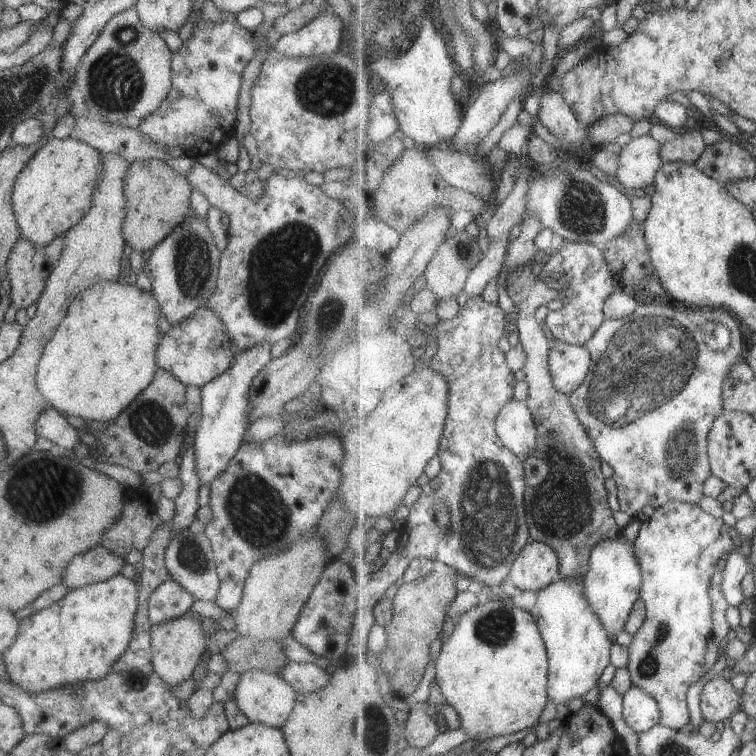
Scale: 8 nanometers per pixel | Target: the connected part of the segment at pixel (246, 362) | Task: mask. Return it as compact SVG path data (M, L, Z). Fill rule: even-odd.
M261 341L245 350L237 351L234 355L235 362L225 372L199 388L201 415L193 434L192 453L200 486L209 484L219 476L239 448L244 430L251 424L246 420L246 392L252 376L269 362L270 347L269 341Z

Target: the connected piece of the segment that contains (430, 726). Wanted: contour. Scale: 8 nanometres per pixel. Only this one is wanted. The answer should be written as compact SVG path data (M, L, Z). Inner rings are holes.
M416 706L412 707L404 727L404 737L410 749L424 751L425 746L435 742L440 731L437 722L429 713L417 710Z

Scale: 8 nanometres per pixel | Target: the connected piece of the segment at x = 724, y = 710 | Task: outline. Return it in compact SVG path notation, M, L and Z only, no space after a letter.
M715 676L701 690L703 720L712 723L727 720L740 710L743 699L743 692L739 694L729 679Z

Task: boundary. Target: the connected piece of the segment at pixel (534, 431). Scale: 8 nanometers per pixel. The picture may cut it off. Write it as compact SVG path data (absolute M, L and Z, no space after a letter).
M511 400L498 416L500 439L517 456L527 458L538 445L538 428L527 401Z

